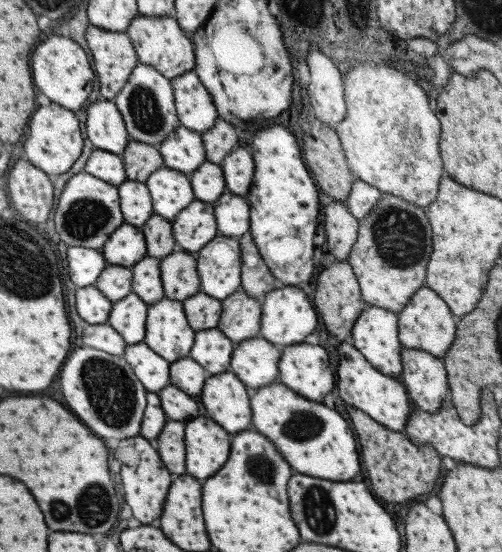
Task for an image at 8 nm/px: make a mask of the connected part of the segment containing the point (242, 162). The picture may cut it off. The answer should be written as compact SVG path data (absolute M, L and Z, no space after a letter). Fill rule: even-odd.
M237 147L222 160L221 169L225 190L244 198L250 189L254 169L251 153Z

